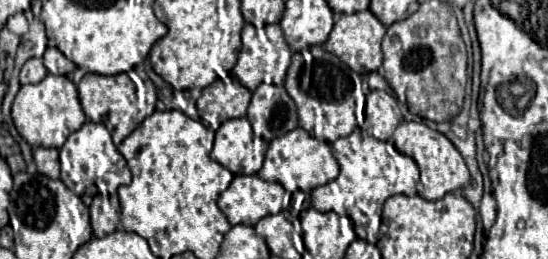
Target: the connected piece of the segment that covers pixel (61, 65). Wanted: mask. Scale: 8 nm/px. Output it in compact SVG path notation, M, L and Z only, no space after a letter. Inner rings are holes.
M49 46L45 50L43 64L51 74L69 74L71 70L75 70L75 64L71 60L67 60L55 46Z

